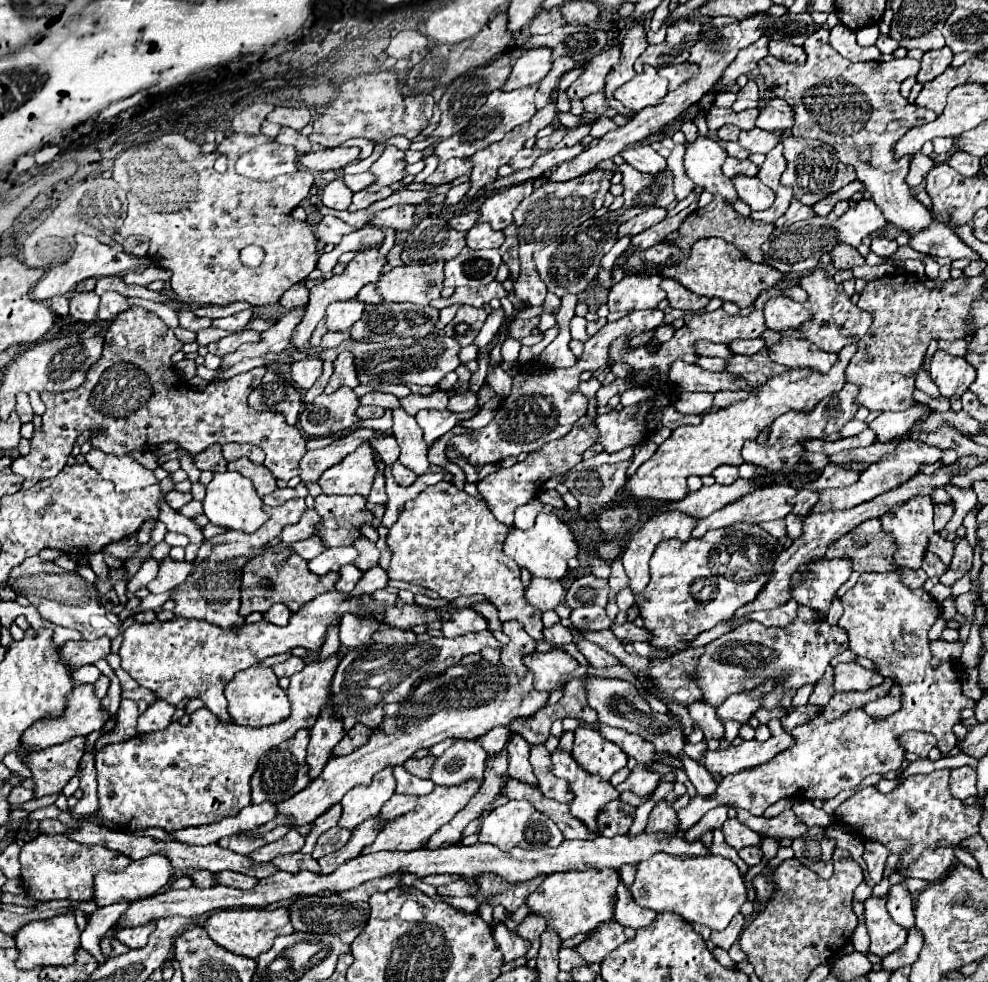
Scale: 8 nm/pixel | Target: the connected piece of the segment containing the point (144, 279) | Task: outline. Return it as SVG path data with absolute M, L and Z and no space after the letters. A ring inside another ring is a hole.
M155 265L147 267L147 269L137 269L137 271L131 271L131 273L125 273L123 275L123 281L125 283L133 283L133 285L149 285L151 281L155 279L163 279L163 281L169 281L171 273L167 273L165 269L159 269Z

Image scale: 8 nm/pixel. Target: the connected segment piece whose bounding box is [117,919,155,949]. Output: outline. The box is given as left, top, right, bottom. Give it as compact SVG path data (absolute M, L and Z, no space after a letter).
M151 919L149 923L145 925L139 925L139 927L125 927L125 929L119 929L117 931L117 939L127 945L129 949L141 949L147 945L147 937L151 935L151 931L155 929L155 919Z

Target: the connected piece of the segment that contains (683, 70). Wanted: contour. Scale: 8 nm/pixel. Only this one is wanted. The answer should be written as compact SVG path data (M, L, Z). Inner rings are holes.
M681 63L681 65L671 65L671 67L661 67L659 75L669 81L669 91L671 91L671 89L679 87L681 83L685 83L687 79L691 79L689 75L695 75L695 71L697 71L697 67Z

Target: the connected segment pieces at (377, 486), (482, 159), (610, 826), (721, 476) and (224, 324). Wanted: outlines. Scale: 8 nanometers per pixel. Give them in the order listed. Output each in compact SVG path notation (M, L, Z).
M381 473L375 475L375 483L371 489L371 495L367 499L373 505L387 505L387 493L385 493L385 477Z
M551 101L547 107L539 109L529 123L515 127L515 131L509 131L499 143L493 143L491 147L479 151L473 157L473 171L471 171L471 181L469 181L471 189L467 195L473 197L475 191L481 191L485 185L493 183L497 179L499 165L509 163L509 159L525 145L527 139L535 137L537 131L553 123L555 115L557 115L557 107L555 107L555 101Z
M615 799L607 807L603 807L603 811L597 815L597 825L599 825L601 835L605 837L627 835L633 823L633 817L635 817L635 807Z
M723 465L723 467L717 467L713 471L713 477L721 485L731 485L731 483L735 483L739 479L739 471L733 465Z
M241 311L237 315L231 315L231 317L225 317L225 319L215 319L213 321L213 327L219 327L219 329L225 329L225 331L239 331L247 325L247 321L251 319L251 311Z

